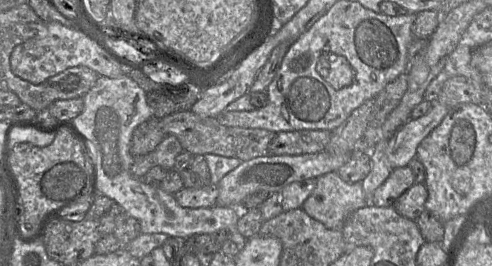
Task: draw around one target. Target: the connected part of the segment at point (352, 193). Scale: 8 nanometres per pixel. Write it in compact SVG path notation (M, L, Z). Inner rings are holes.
M329 172L316 179L316 186L302 208L326 228L342 230L348 216L366 205L361 182L348 183L337 172Z

